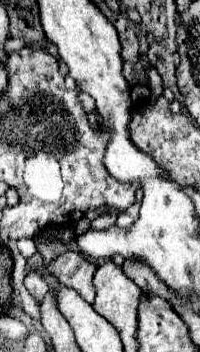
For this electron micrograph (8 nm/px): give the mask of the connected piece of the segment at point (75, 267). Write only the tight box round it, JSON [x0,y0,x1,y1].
[47,252,97,304]

